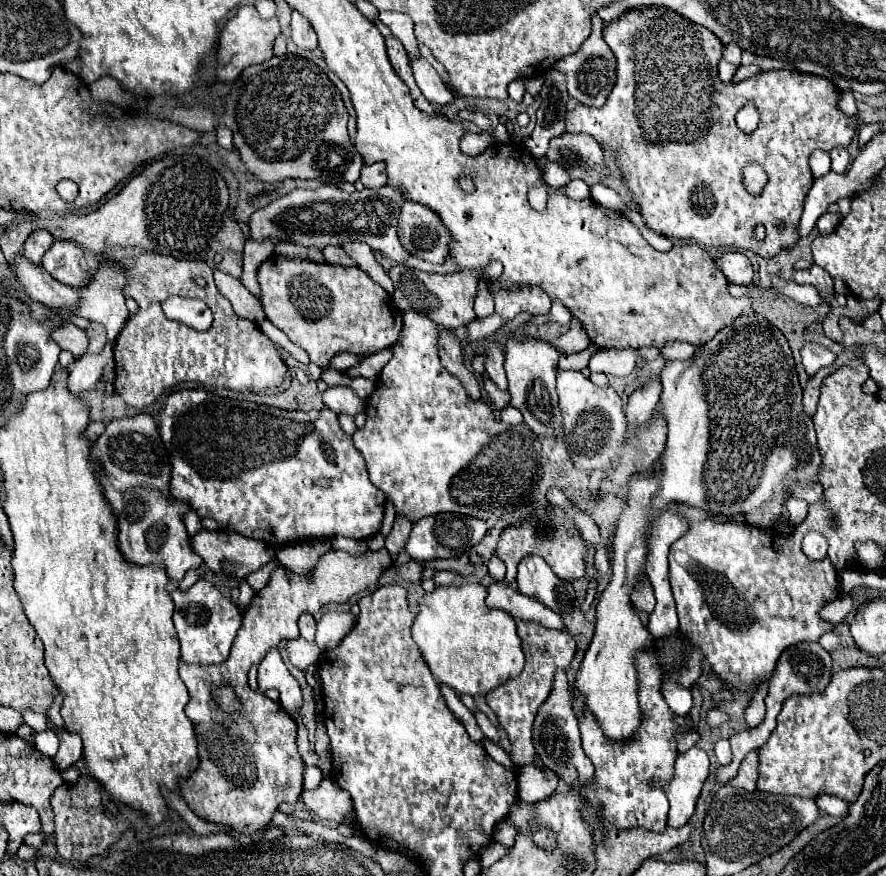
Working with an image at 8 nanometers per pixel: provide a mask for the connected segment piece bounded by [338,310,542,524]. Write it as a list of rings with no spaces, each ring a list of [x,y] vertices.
[[[408,310],[404,312],[404,328],[398,342],[392,346],[392,360],[384,366],[374,396],[368,400],[372,406],[366,426],[356,430],[354,418],[338,414],[340,428],[346,436],[354,436],[354,446],[366,460],[370,482],[380,488],[394,504],[396,514],[408,518],[412,524],[426,516],[442,512],[466,514],[472,518],[500,518],[530,504],[532,494],[538,490],[540,468],[540,440],[520,424],[518,428],[498,422],[494,410],[482,400],[470,400],[460,382],[446,372],[438,358],[440,327],[426,316]]]

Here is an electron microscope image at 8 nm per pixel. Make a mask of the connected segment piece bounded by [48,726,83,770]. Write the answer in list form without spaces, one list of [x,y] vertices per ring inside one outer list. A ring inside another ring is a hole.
[[[48,726],[48,730],[53,730],[60,738],[60,747],[53,758],[55,766],[59,770],[66,770],[80,760],[83,751],[83,742],[78,734],[72,734],[61,729],[53,729]]]

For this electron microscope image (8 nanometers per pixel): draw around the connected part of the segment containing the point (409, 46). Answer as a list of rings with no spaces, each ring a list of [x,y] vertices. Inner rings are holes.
[[[380,12],[380,20],[404,44],[408,56],[416,56],[418,54],[418,42],[414,38],[414,24],[412,24],[410,16],[398,14],[398,12]]]

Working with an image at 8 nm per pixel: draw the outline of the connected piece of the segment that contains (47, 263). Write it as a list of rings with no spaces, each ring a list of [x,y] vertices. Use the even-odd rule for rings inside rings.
[[[54,242],[42,258],[44,270],[58,282],[70,288],[84,288],[90,282],[90,268],[84,258],[84,250],[70,242]]]

